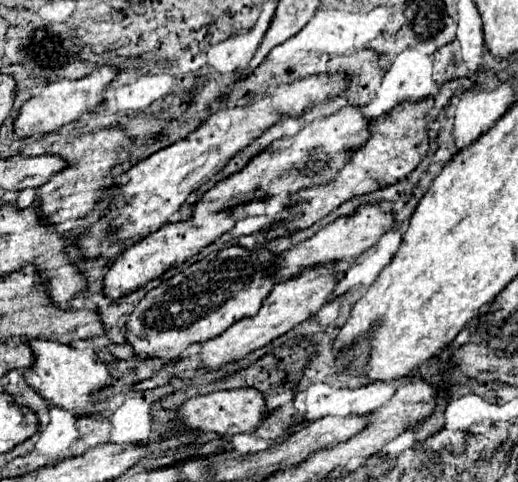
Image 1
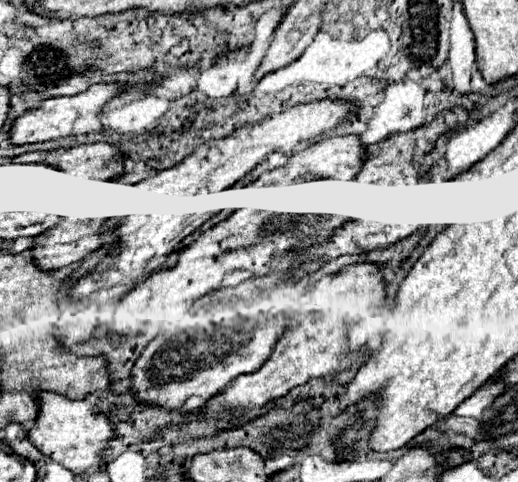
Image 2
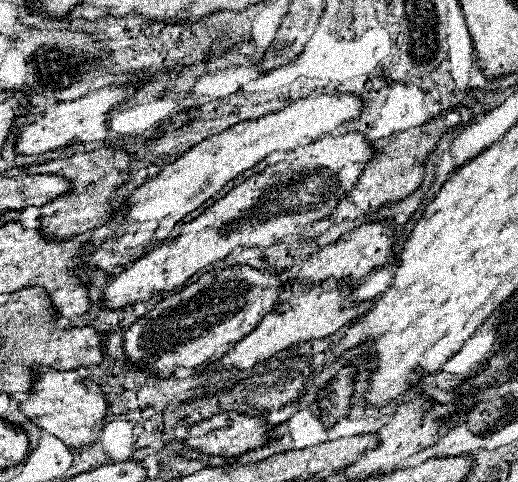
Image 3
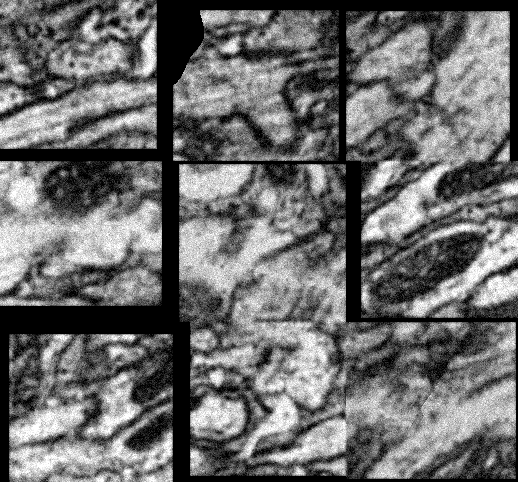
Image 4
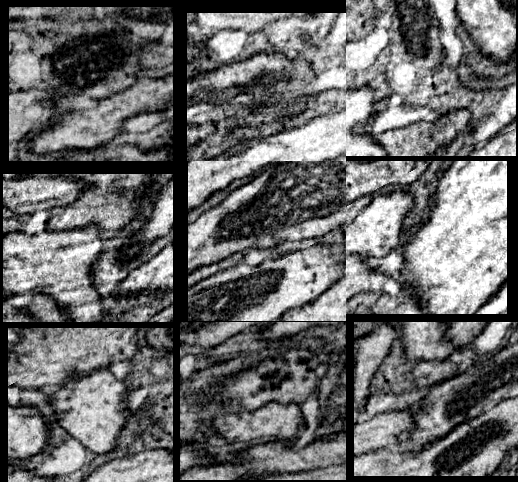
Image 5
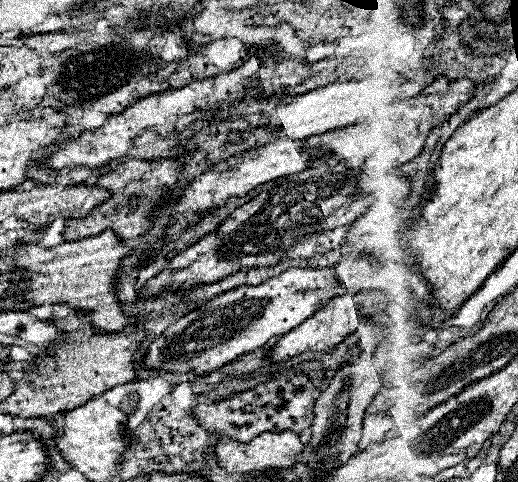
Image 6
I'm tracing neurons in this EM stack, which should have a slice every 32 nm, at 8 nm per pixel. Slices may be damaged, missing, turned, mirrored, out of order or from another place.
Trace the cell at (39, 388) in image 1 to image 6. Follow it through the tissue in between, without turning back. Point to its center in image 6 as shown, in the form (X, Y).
(93, 437)

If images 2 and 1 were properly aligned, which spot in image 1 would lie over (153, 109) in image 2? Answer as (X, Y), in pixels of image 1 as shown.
(161, 85)

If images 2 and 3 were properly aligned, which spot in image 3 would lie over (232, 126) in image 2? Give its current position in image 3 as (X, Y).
(233, 123)

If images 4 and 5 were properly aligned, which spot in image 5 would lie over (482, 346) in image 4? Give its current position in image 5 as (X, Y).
(295, 85)

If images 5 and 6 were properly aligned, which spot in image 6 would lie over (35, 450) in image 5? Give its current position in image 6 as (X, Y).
(31, 479)

